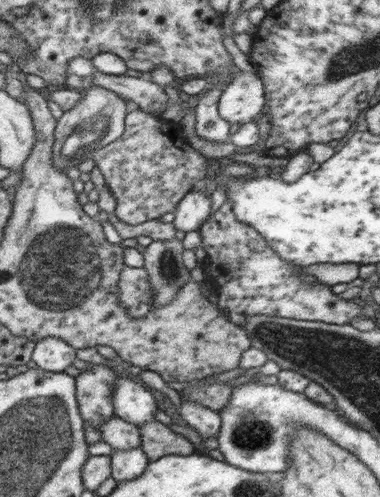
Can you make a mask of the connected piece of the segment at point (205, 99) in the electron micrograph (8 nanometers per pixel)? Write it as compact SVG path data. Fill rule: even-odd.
M215 86L198 101L195 107L196 134L206 141L230 142L229 125L218 112L219 100L224 86Z

